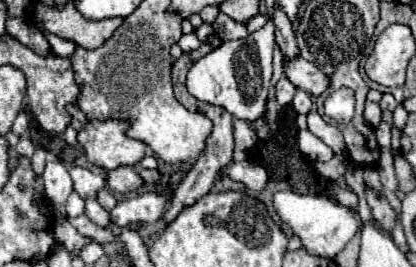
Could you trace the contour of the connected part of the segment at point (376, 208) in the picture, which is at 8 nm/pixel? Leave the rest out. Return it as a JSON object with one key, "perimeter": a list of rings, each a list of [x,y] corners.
{"perimeter":[[[367,192],[367,204],[373,220],[379,222],[387,232],[391,232],[395,226],[395,212],[389,206],[389,202],[385,198],[375,198],[371,192]]]}

